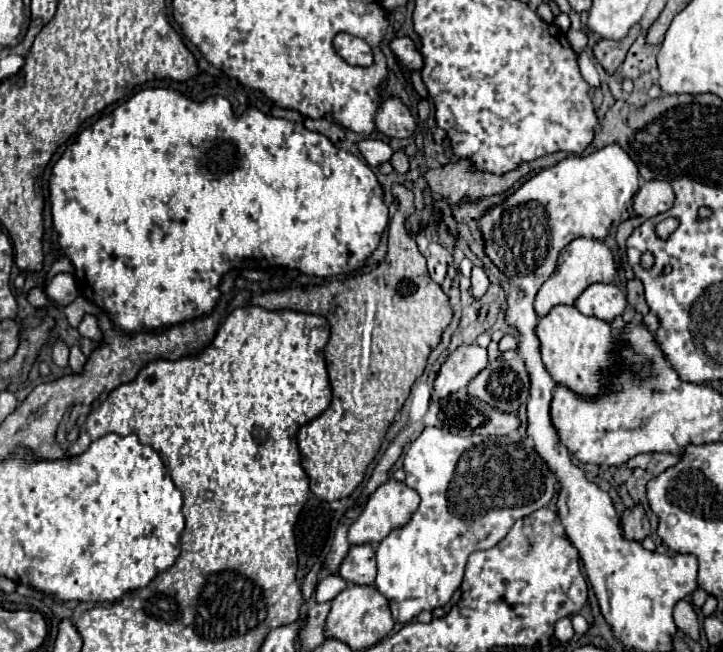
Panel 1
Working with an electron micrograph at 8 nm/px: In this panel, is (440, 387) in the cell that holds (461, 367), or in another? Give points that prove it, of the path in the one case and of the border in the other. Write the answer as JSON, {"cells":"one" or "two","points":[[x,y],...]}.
{"cells":"one","points":[[457,382]]}

